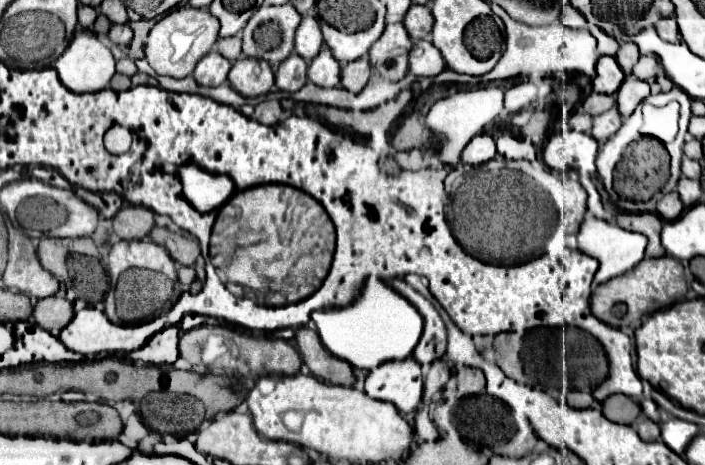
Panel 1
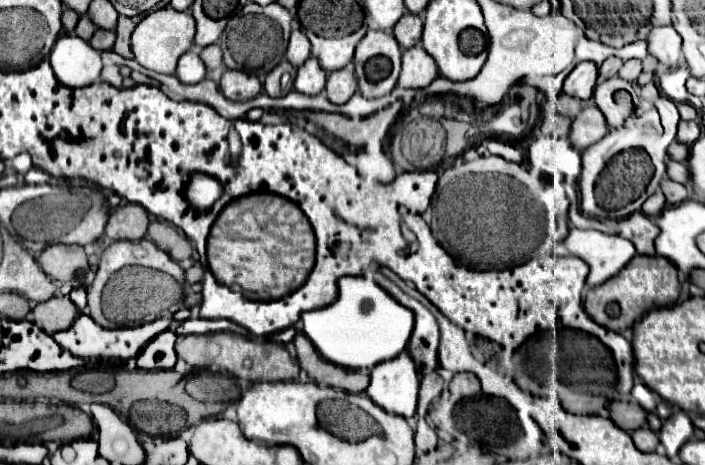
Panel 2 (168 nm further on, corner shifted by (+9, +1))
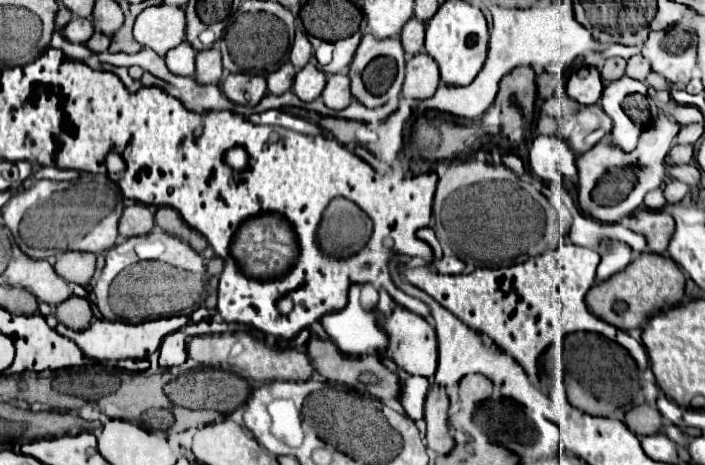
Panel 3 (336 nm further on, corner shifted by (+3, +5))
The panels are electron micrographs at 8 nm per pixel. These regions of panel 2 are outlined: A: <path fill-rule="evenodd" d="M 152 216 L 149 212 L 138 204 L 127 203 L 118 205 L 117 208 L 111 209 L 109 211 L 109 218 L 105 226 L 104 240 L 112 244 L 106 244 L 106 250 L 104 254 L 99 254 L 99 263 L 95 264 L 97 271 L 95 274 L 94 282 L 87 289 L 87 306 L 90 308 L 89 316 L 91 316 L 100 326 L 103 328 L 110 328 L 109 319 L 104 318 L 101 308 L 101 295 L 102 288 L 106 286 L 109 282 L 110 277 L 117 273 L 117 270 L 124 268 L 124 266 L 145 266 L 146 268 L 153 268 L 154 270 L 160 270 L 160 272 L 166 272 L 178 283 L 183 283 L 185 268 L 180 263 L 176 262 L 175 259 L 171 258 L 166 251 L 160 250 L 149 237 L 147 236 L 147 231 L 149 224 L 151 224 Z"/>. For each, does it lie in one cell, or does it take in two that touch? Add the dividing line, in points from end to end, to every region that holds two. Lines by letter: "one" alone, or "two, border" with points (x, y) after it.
A: two, border (143, 238), (132, 240), (118, 239), (112, 242)

